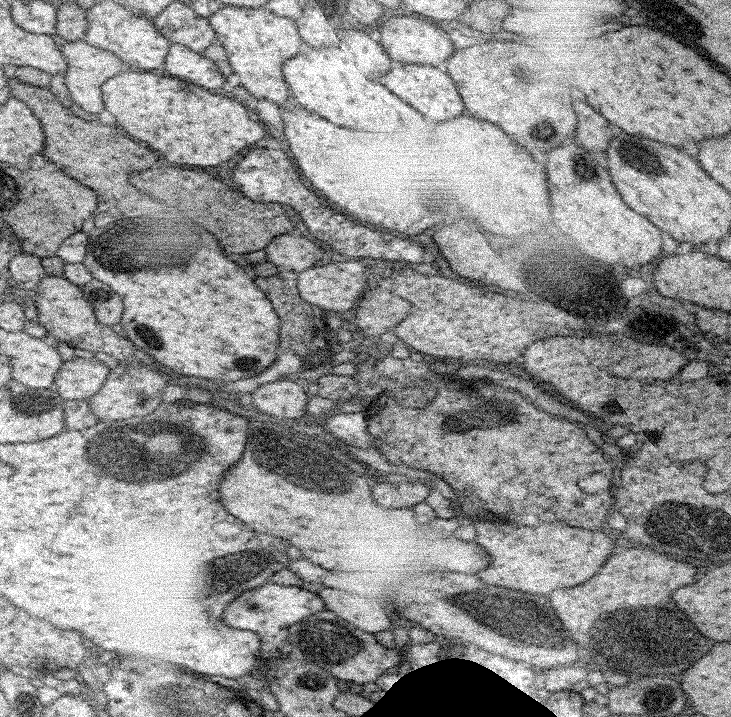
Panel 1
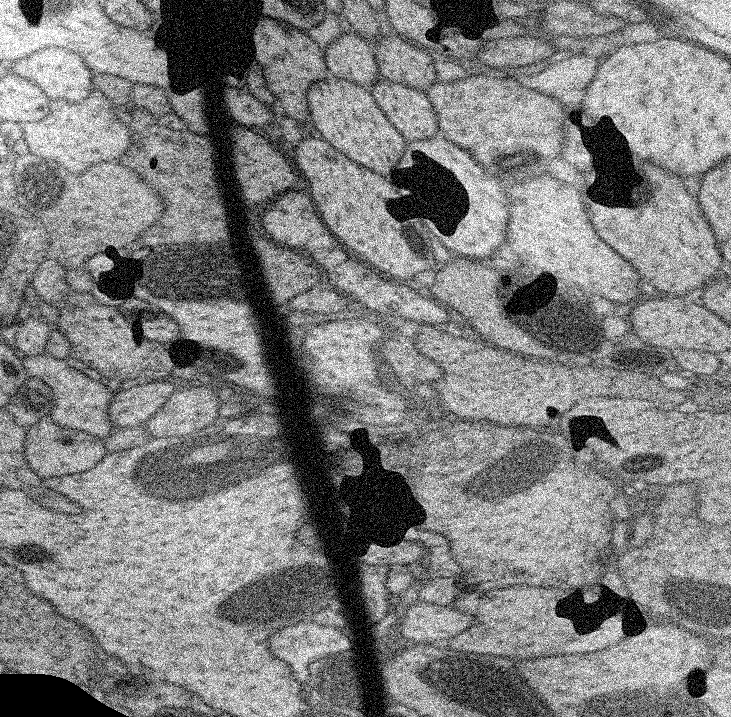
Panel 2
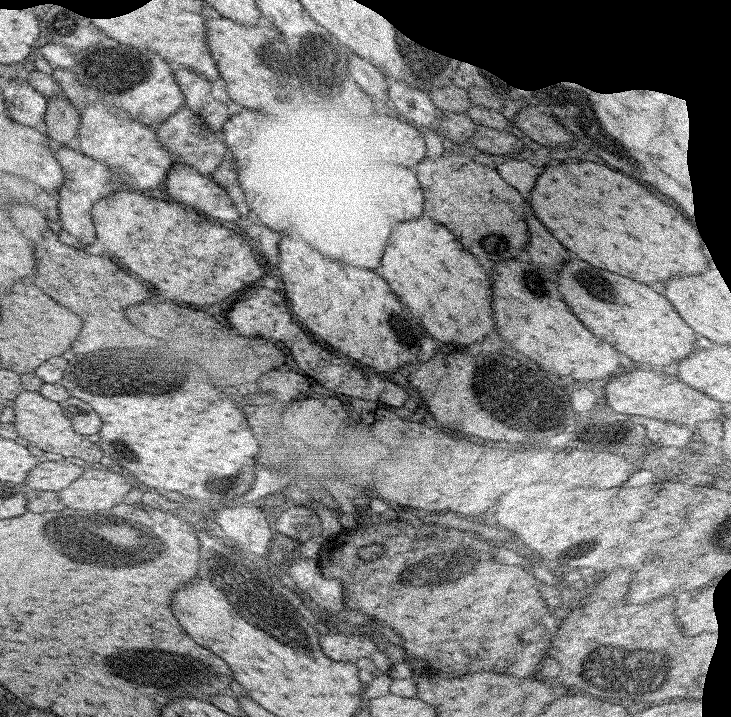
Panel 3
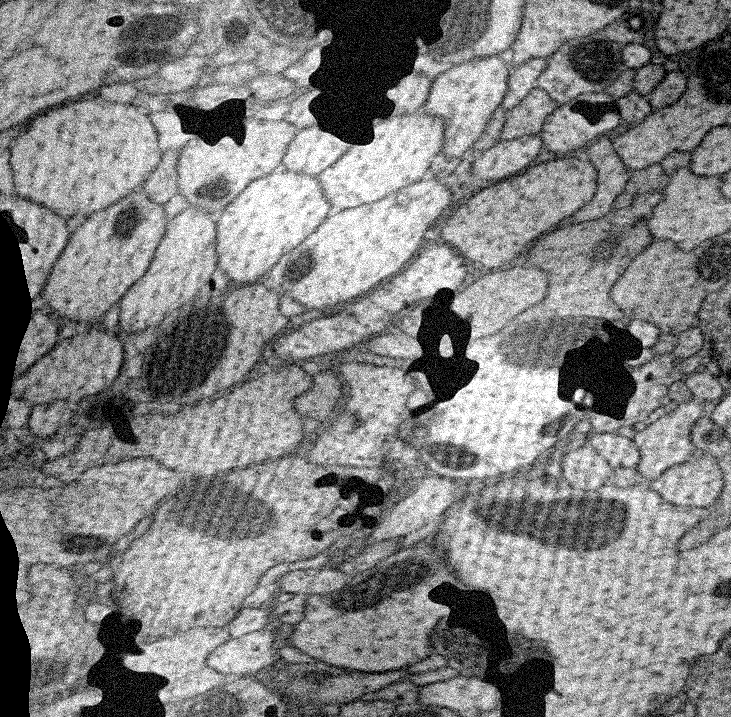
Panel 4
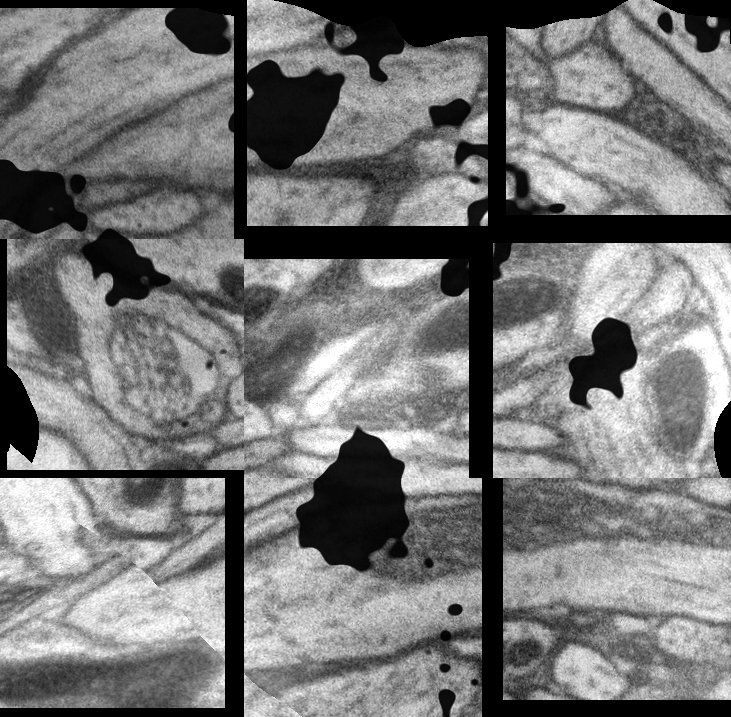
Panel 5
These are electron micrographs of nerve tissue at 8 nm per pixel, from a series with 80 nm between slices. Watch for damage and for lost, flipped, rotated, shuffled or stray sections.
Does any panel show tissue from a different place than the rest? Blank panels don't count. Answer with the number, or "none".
5

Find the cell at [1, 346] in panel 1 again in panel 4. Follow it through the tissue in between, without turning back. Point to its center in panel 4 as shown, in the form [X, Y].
[665, 444]

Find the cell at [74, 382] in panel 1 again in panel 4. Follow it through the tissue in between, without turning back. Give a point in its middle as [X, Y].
[621, 452]

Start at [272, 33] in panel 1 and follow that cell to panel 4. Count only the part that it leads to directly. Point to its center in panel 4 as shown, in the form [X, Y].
[469, 94]

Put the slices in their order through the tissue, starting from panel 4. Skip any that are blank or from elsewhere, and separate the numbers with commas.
4, 2, 3, 1

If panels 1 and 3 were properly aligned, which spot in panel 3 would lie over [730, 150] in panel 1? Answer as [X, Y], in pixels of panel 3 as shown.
[705, 299]

